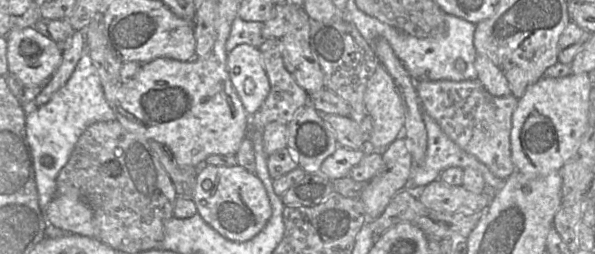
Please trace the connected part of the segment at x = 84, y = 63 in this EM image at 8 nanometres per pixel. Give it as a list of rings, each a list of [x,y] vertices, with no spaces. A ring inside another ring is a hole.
[[[88,51],[82,55],[66,84],[57,90],[47,103],[29,109],[26,114],[26,135],[32,152],[39,204],[42,211],[57,195],[57,176],[69,160],[81,134],[96,122],[114,118],[114,112],[104,95],[101,78]],[[44,156],[51,156],[53,165],[44,165],[42,163]]]

